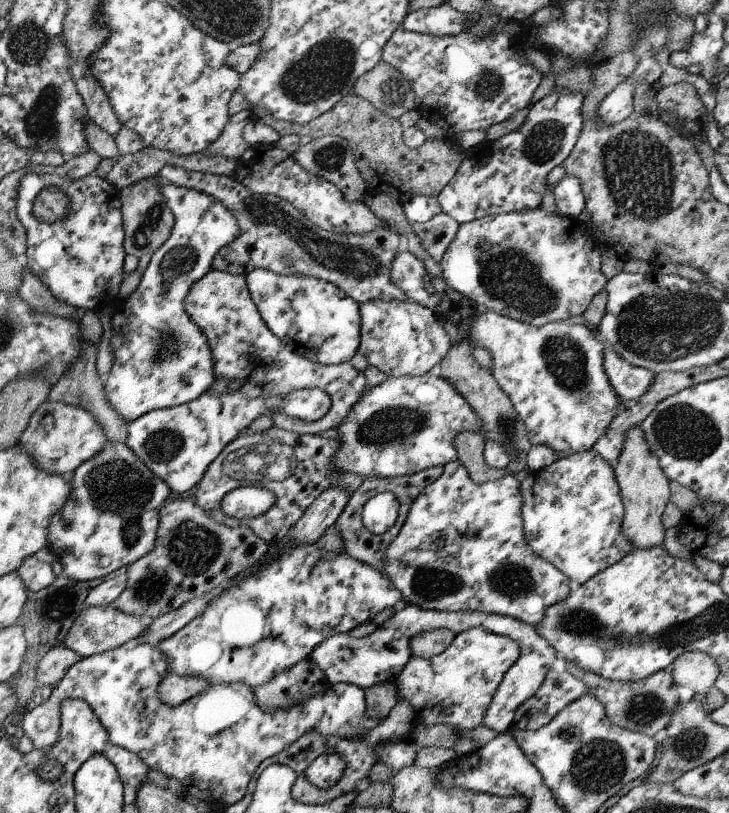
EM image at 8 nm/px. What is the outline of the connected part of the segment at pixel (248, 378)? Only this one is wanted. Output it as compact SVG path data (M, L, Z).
M212 268L192 286L184 301L184 310L200 327L210 343L214 355L216 378L230 380L231 387L250 382L259 385L268 395L286 397L298 389L320 389L331 395L331 410L317 421L291 417L284 411L276 411L273 424L301 435L318 435L330 428L336 429L363 398L368 390L366 375L352 364L324 365L300 355L286 346L265 322L259 307L247 287L244 275L228 273Z

